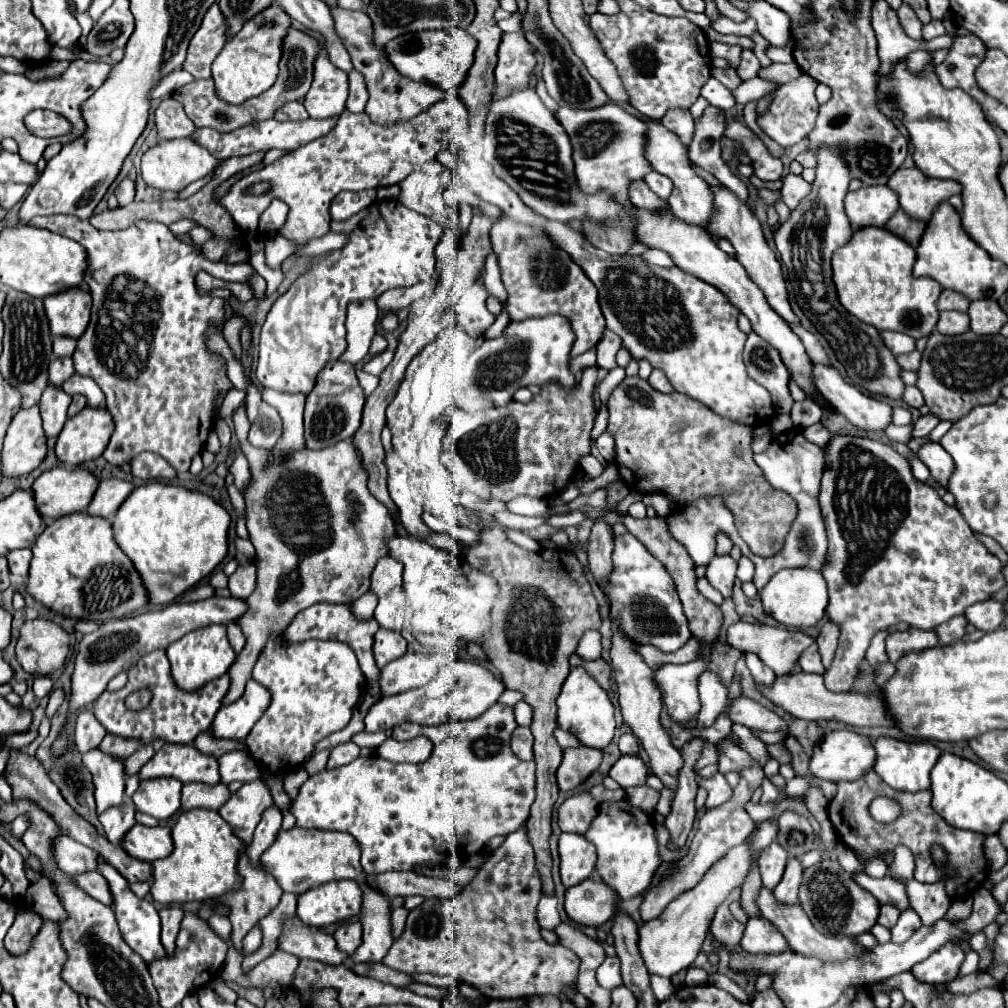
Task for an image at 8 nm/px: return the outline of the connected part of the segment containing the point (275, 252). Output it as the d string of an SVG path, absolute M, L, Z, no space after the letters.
M280 234L268 238L266 240L266 266L272 270L280 270L282 262L290 256L290 252L292 252L292 244L288 244L288 240L284 240Z

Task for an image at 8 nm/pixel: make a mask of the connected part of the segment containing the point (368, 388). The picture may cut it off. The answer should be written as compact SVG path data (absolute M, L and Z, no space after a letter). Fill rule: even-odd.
M358 370L358 380L360 380L360 386L364 388L366 394L372 394L378 388L378 384L380 384L380 378L378 376L366 374L364 370Z

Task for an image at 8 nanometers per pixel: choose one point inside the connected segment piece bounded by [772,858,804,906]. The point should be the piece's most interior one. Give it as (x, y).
(786, 892)

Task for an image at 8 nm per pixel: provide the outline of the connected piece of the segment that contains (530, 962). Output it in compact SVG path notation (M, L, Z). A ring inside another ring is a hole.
M522 826L520 830L512 832L506 836L506 840L502 842L500 848L496 848L488 862L480 868L475 876L476 887L472 888L469 894L466 890L466 896L456 895L452 898L443 899L439 904L420 904L418 908L410 910L408 914L408 922L406 922L406 930L404 934L392 944L390 952L386 954L386 958L382 960L386 966L394 968L394 970L400 970L400 972L406 972L406 974L422 974L422 972L428 972L428 974L436 974L436 976L450 976L454 978L456 982L464 982L464 984L470 984L474 986L482 996L494 1000L494 998L532 998L532 996L560 996L564 994L570 1002L572 1002L572 996L576 994L576 980L578 980L578 966L580 966L580 960L578 956L564 948L564 946L558 946L558 944L548 944L542 934L540 934L540 926L538 926L538 920L536 920L536 906L538 906L538 896L540 896L540 876L536 876L536 868L534 868L534 856L532 856L532 846L528 844L528 838L526 838L526 828Z

